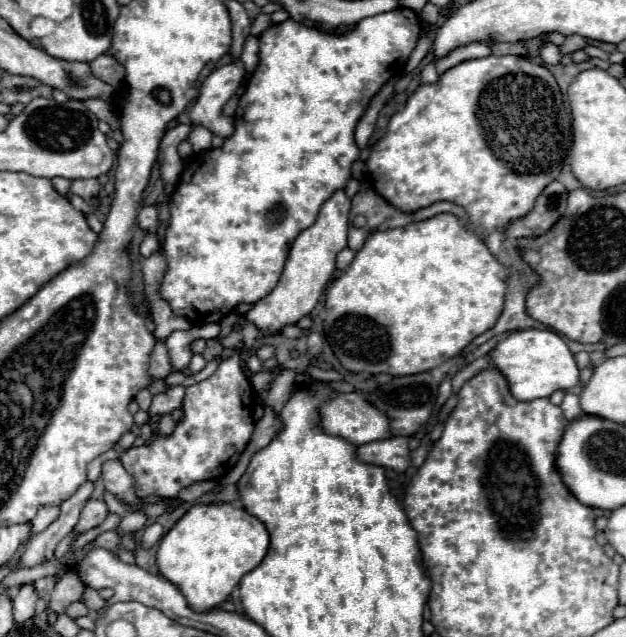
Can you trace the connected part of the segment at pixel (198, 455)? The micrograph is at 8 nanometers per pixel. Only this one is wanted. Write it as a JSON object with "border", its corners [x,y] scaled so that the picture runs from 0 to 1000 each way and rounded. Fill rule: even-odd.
{"border":[[[374,556],[364,565],[351,568],[348,581],[335,593],[297,609],[294,637],[291,637],[294,659],[284,662],[281,675],[272,684],[265,684],[265,688],[252,684],[243,694],[243,700],[224,700],[224,703],[214,700],[198,713],[195,728],[217,750],[220,779],[275,782],[278,776],[284,776],[288,766],[304,763],[307,757],[361,747],[374,735],[374,728],[377,728],[374,722],[380,722],[380,716],[390,710],[390,703],[396,700],[399,684],[406,678],[403,641],[406,641],[406,612],[403,612],[396,593],[390,590],[390,584],[383,578],[383,559]]]}

